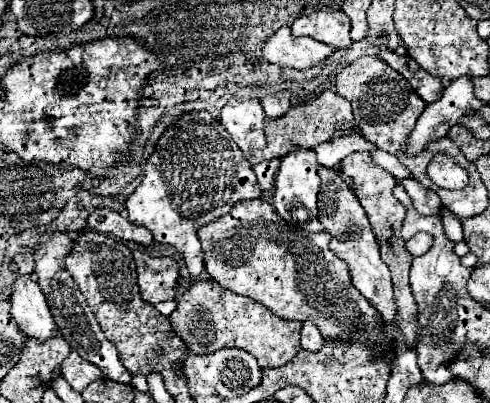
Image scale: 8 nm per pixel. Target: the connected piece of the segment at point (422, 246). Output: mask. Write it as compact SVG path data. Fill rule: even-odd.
M418 232L414 238L410 238L406 242L406 248L408 248L408 252L412 256L420 256L420 254L424 254L430 248L430 244L432 244L432 236L426 234L426 232Z

